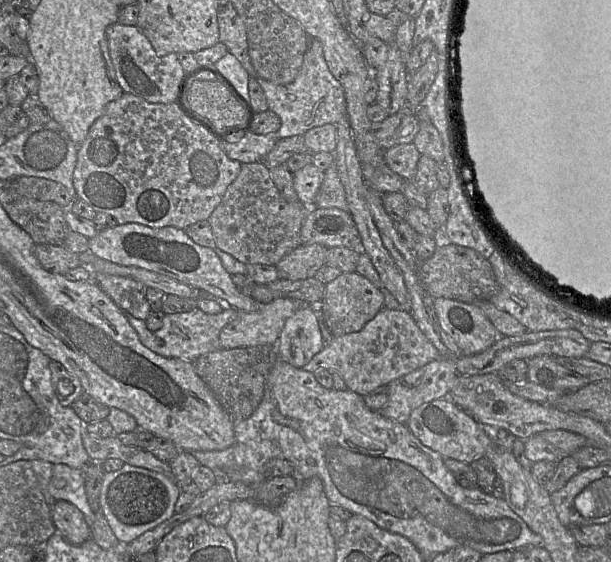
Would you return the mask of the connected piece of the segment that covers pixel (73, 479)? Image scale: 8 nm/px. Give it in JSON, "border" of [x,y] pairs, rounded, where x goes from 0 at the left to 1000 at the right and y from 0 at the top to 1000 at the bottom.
{"border":[[[87,826],[79,874],[92,891],[105,890],[124,900],[139,918],[144,934],[151,938],[155,915],[144,895],[134,838],[106,826]]]}

